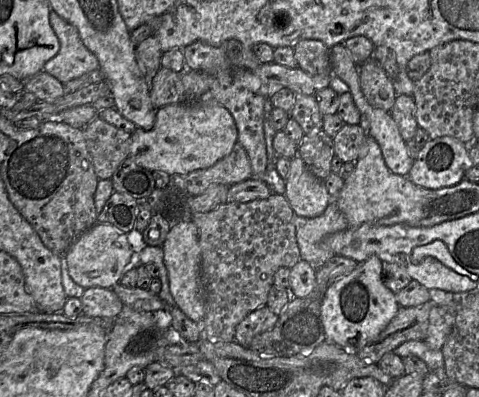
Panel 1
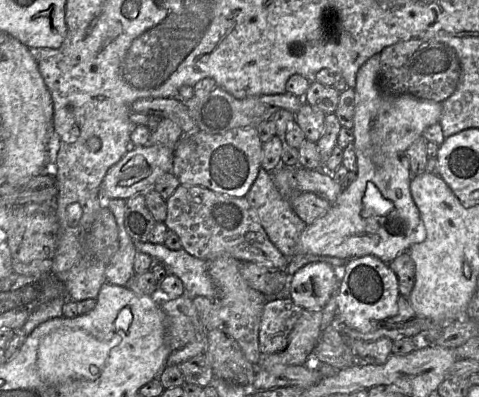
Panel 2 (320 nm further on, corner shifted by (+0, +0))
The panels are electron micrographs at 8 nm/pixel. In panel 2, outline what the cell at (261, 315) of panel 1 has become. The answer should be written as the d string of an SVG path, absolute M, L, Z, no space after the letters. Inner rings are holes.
M290 298L266 301L259 328L259 349L262 354L272 354L284 348L303 310Z

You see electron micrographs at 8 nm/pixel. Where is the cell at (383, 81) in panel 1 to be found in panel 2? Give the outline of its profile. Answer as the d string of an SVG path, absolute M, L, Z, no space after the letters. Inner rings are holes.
M410 39L384 48L380 52L377 86L384 96L412 95L442 103L458 87L462 68L456 51L445 43L428 39Z

